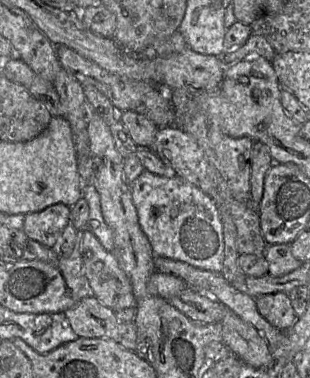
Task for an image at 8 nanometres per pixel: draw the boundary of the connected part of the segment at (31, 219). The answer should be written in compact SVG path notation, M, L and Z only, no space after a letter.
M57 203L25 215L23 232L41 245L52 248L70 223L71 207Z

